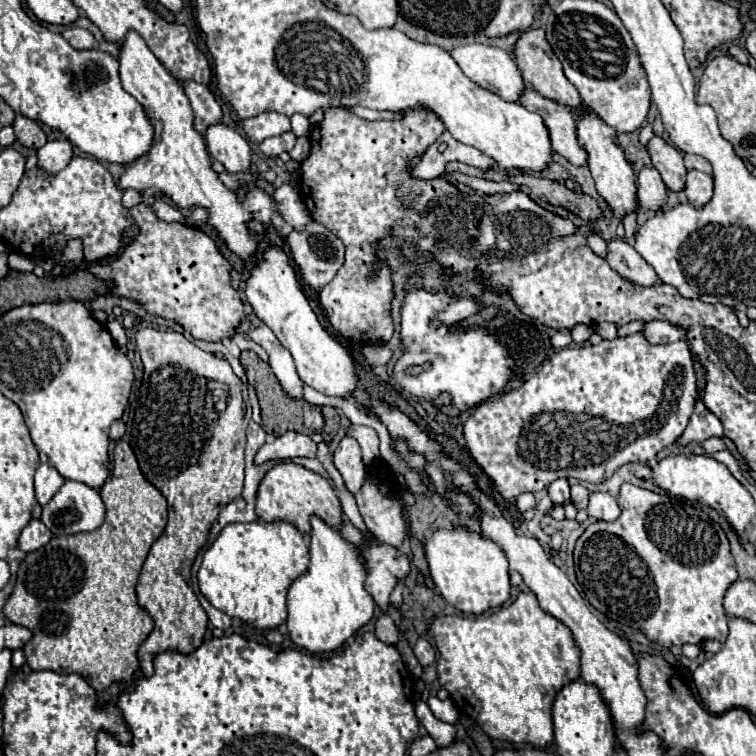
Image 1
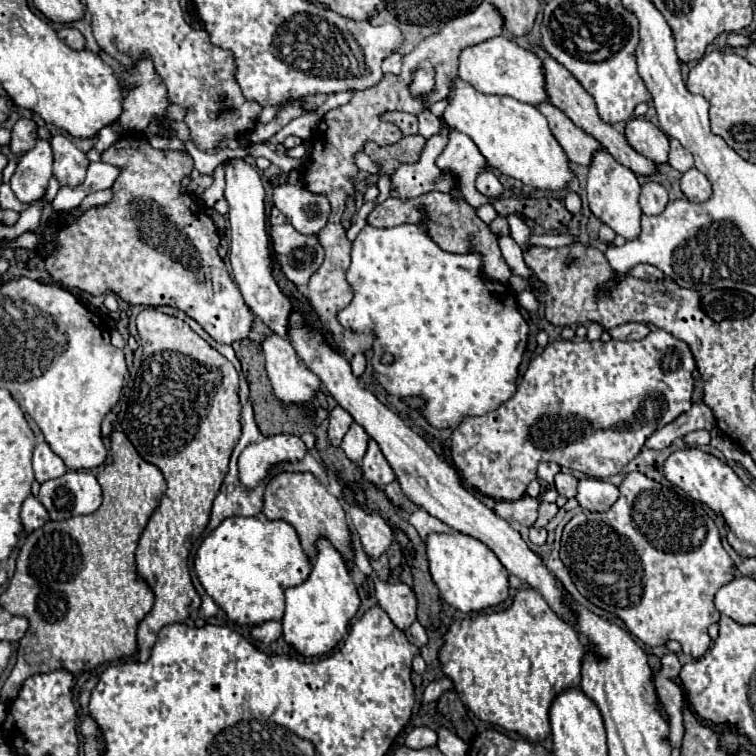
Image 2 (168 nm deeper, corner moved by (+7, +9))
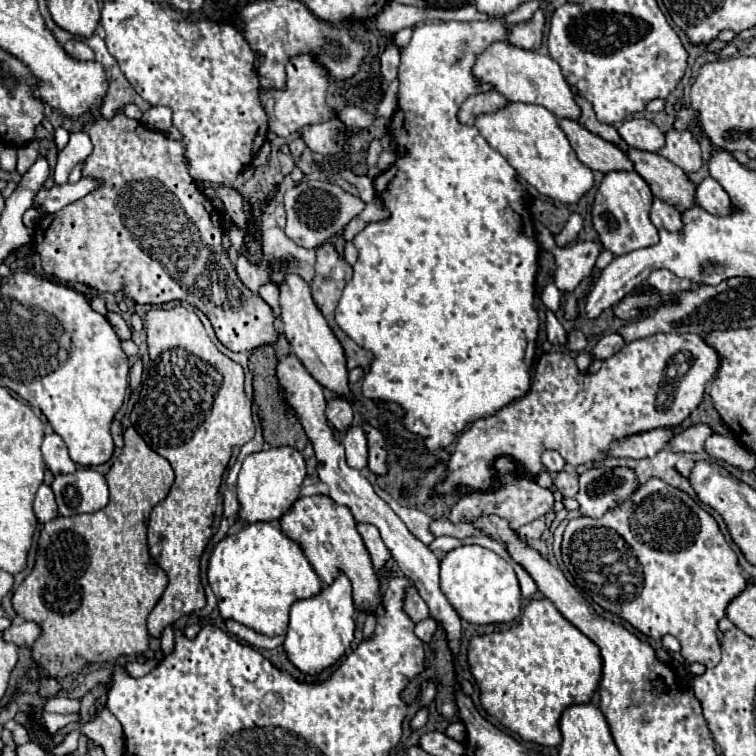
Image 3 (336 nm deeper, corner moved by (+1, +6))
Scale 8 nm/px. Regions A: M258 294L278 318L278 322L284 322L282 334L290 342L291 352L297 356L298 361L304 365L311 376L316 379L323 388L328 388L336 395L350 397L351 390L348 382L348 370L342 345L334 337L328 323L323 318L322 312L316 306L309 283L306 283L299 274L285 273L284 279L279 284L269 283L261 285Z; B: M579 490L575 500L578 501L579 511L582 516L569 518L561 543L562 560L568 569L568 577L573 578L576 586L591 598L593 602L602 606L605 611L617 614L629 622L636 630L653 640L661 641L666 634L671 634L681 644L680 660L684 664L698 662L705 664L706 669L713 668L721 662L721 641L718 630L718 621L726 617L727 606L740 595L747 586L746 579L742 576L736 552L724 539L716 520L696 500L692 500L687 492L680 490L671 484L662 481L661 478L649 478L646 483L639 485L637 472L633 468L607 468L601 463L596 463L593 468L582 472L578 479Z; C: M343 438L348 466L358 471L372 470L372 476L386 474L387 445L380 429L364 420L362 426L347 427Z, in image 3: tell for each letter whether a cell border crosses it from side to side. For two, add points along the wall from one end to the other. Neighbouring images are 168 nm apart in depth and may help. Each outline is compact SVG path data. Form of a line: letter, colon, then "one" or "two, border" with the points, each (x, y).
A: two, border (277, 284), (278, 301), (278, 317)
B: two, border (639, 485), (624, 501), (611, 507), (599, 517), (582, 516)
C: two, border (361, 426), (367, 441), (367, 469)

